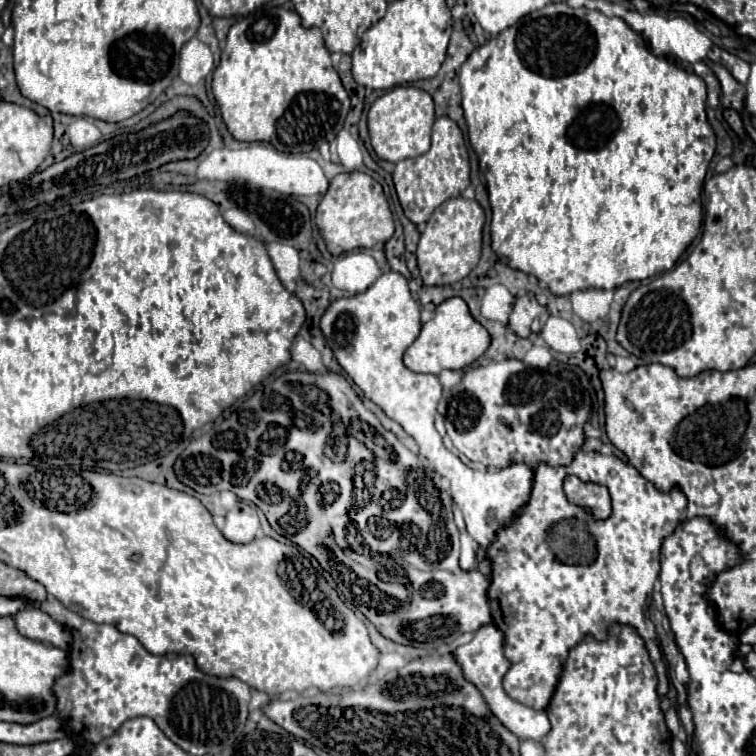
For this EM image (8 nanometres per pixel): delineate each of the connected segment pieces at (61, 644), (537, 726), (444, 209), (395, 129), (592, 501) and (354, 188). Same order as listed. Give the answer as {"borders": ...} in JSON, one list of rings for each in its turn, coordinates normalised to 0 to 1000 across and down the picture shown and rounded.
{"borders":[[[[46,803],[25,808],[19,824],[22,824],[24,837],[33,844],[38,843],[38,847],[54,848],[53,852],[67,851],[70,856],[78,856],[83,861],[89,861],[94,853],[94,837],[83,827],[73,824],[62,811]]],[[[655,827],[636,829],[636,832],[628,837],[628,843],[626,843],[623,851],[610,853],[610,856],[602,858],[602,864],[599,864],[599,866],[602,866],[602,874],[604,874],[604,880],[610,882],[615,898],[618,898],[620,903],[626,903],[626,906],[636,914],[636,919],[639,919],[644,935],[649,938],[649,943],[652,943],[676,970],[681,970],[687,978],[716,980],[716,978],[724,972],[724,967],[729,964],[729,959],[726,959],[726,954],[724,954],[724,943],[721,943],[721,940],[708,940],[708,938],[702,938],[702,935],[697,935],[697,933],[689,933],[687,927],[676,925],[676,922],[668,917],[668,911],[665,911],[665,896],[668,896],[668,890],[676,885],[676,874],[665,866],[665,848],[663,848],[663,840],[665,840],[665,837],[663,837]]],[[[602,261],[575,276],[552,324],[552,351],[562,377],[597,377],[623,361],[636,337],[639,295],[642,282],[628,263]]],[[[522,115],[507,123],[485,149],[488,181],[493,200],[501,210],[528,216],[541,208],[554,208],[567,200],[570,192],[570,168],[575,160],[573,131],[565,120],[554,115]]],[[[779,639],[779,660],[758,660],[761,668],[769,668],[784,679],[787,687],[803,687],[808,681],[808,660],[800,644]]],[[[478,226],[451,229],[438,237],[435,253],[419,274],[417,295],[433,324],[433,332],[440,340],[448,340],[467,329],[491,329],[499,321],[512,321],[522,308],[515,269],[507,258],[504,245]]]]}

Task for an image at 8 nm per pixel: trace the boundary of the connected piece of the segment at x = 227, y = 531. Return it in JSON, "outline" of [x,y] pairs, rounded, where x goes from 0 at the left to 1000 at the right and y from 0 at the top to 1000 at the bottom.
{"outline":[[[327,665],[311,668],[298,681],[295,708],[306,718],[332,718],[340,710],[343,700],[345,700],[345,694],[343,694],[340,676],[332,668],[327,668]]]}

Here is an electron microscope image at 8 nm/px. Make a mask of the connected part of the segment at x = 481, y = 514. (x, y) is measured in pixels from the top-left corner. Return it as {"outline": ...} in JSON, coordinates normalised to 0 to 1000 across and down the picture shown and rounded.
{"outline":[[[515,358],[507,361],[483,388],[443,396],[425,419],[425,438],[440,462],[443,475],[480,522],[501,536],[515,554],[525,557],[536,573],[549,581],[560,623],[565,630],[575,626],[570,631],[575,644],[581,644],[582,655],[583,647],[591,647],[597,655],[597,676],[610,673],[620,708],[636,724],[644,724],[655,710],[655,702],[665,697],[676,681],[684,681],[692,673],[692,665],[697,665],[705,620],[694,612],[679,612],[656,622],[634,610],[623,610],[599,589],[591,575],[589,550],[581,545],[597,530],[599,512],[589,515],[575,496],[546,493],[533,483],[536,462],[557,438],[554,411],[557,406],[546,398],[538,369],[530,361]]]}

